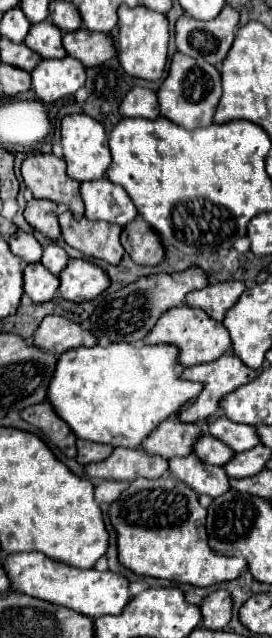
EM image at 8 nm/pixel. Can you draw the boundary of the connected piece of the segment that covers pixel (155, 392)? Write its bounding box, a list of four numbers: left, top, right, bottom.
[48,343,202,449]

